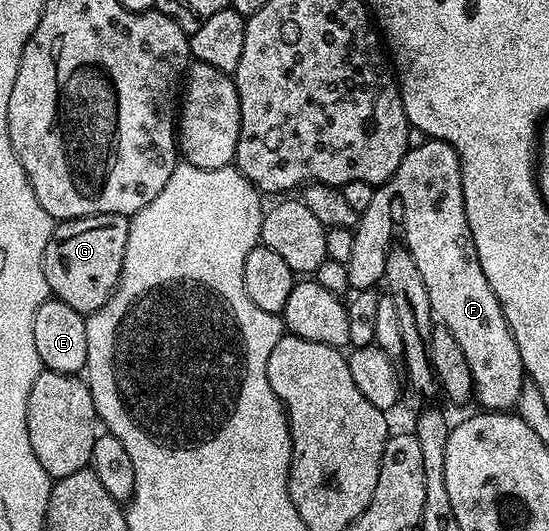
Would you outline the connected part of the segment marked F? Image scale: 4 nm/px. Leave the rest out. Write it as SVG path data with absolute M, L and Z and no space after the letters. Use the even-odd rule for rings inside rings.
M439 140L431 143L428 150L407 151L400 166L395 170L393 178L375 187L371 203L366 210L359 213L358 223L352 230L352 258L347 264L349 287L353 291L369 291L377 287L384 277L385 264L390 251L390 244L388 244L390 232L394 230L388 218L388 204L392 196L398 196L400 202L404 202L404 222L400 226L400 232L406 235L404 248L412 261L416 262L416 267L424 278L433 319L448 330L452 330L452 338L460 342L460 350L464 350L464 358L468 358L468 370L472 370L474 379L473 399L479 400L482 403L479 405L486 410L513 409L520 398L522 385L527 383L528 377L522 366L516 338L512 338L500 302L496 294L492 294L492 286L488 286L488 278L484 278L484 270L480 270L480 258L476 254L476 246L472 242L472 230L468 226L468 218L464 210L462 167L456 150L451 144Z

